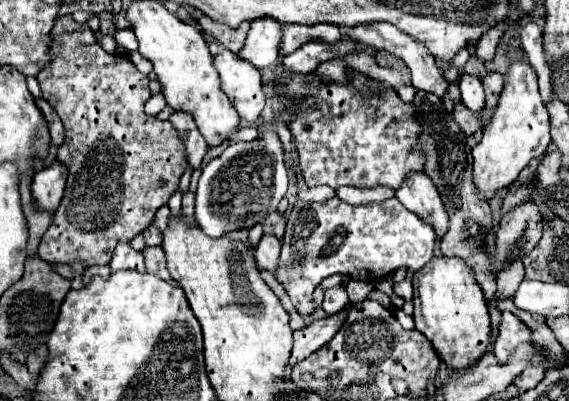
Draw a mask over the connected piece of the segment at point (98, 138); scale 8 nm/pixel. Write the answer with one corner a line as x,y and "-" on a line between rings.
63,16
63,18
57,18
54,26
51,30
51,64
41,70
41,74
37,76
39,84
41,84
41,92
43,92
43,98
53,106
53,110
59,114
63,126
65,126
65,144
59,148
57,152
57,160
59,162
65,162
65,166
69,166
69,178
67,178
67,184
65,184
65,194
63,194
63,200
61,200
61,206
59,210
53,214
53,222
49,226
49,230
45,232
41,244
39,244
39,256
45,260
45,262
51,262
51,264
73,264
73,262
81,262
83,266
95,266
95,264
109,264
111,262
111,256
113,256
113,250
119,242
131,242
133,236
141,234
153,220
155,212
165,206
171,198
171,194
177,190
177,184
179,184
179,178
181,174
185,172
185,166
187,166
187,158
185,158
185,146
177,134
177,130
169,124
169,122
163,122
155,116
147,116
143,112
143,106
145,102
151,98
151,92
149,92
149,78
145,74
141,74
133,62
127,58
127,56
119,56
119,54
107,54
97,42
95,42
95,36
91,32
91,28
87,24
79,24
75,22
71,16

